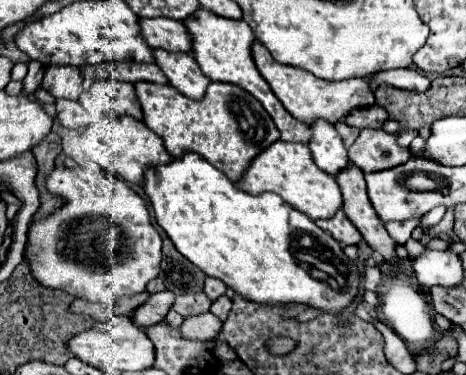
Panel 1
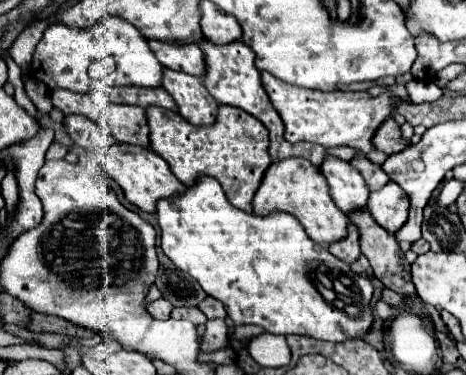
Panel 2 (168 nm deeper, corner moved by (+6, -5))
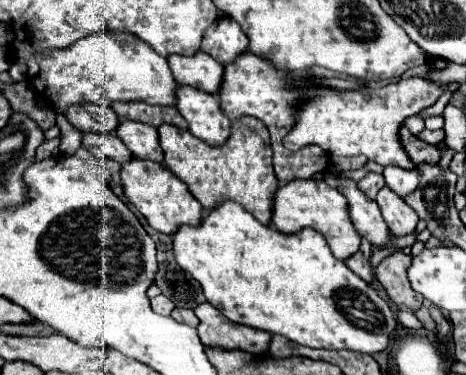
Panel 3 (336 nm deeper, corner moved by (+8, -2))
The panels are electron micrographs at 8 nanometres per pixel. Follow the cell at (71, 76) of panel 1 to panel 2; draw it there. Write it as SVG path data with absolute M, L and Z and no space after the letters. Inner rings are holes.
M56 89L52 91L52 105L58 107L64 115L84 115L88 119L96 119L98 111L92 107L92 101L84 93L74 93L68 89Z

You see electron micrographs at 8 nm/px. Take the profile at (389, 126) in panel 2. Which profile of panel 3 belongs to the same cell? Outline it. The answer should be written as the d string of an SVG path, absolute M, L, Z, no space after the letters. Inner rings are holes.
M406 126L400 130L400 136L402 136L402 146L404 146L404 150L408 152L408 156L412 158L414 164L424 164L424 162L438 164L440 162L442 152L436 146L430 146L426 142L418 140Z

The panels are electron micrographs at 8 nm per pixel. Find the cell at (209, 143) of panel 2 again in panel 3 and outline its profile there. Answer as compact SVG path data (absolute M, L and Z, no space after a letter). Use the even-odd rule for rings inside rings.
M240 118L232 124L232 136L226 144L212 148L200 138L194 138L188 130L176 126L160 126L160 144L168 170L172 170L192 192L192 196L208 212L220 202L232 200L244 206L264 226L272 222L272 194L278 190L278 178L272 170L272 146L268 128L258 118Z

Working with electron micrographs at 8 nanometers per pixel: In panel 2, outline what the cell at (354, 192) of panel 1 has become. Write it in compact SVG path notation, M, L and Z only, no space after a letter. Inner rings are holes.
M354 213L354 217L348 217L350 223L358 225L360 233L360 249L362 255L368 257L374 275L390 289L396 289L400 295L412 295L414 285L410 281L410 265L404 259L402 249L398 247L398 241L394 235L390 235L386 229L382 229L370 213ZM394 277L400 277L404 283L394 285Z

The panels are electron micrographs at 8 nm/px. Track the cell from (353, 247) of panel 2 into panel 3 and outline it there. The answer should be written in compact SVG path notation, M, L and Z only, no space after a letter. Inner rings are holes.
M362 240L360 250L354 256L348 258L346 266L352 268L352 272L358 274L362 280L372 284L374 282L374 272L372 272L372 266L370 266L370 256L372 256L372 246L370 246L370 242Z

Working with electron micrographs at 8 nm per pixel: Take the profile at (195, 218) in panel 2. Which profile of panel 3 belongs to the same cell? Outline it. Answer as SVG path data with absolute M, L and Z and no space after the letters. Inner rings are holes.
M222 202L202 220L200 226L182 226L172 240L180 268L200 282L206 300L232 322L280 334L302 346L352 350L360 354L384 352L394 328L398 326L388 302L382 300L368 282L352 274L352 270L332 254L328 242L316 230L306 228L288 236L270 226L262 226L240 204Z

